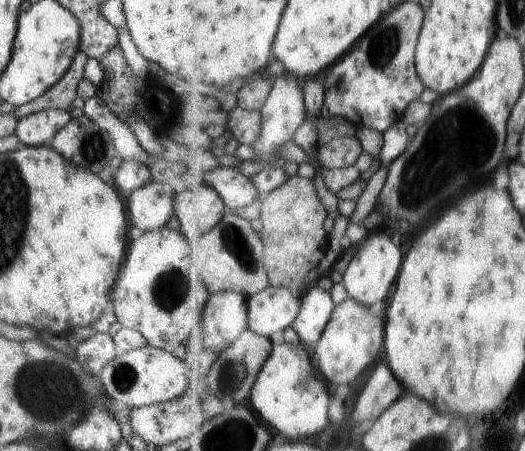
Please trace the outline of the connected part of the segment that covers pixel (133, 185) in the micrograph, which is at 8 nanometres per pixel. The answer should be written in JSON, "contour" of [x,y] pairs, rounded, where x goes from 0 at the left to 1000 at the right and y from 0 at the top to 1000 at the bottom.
{"contour":[[[234,355],[217,377],[213,408],[232,432],[244,435],[248,426],[270,417],[274,408],[291,404],[288,377],[263,355]]]}

